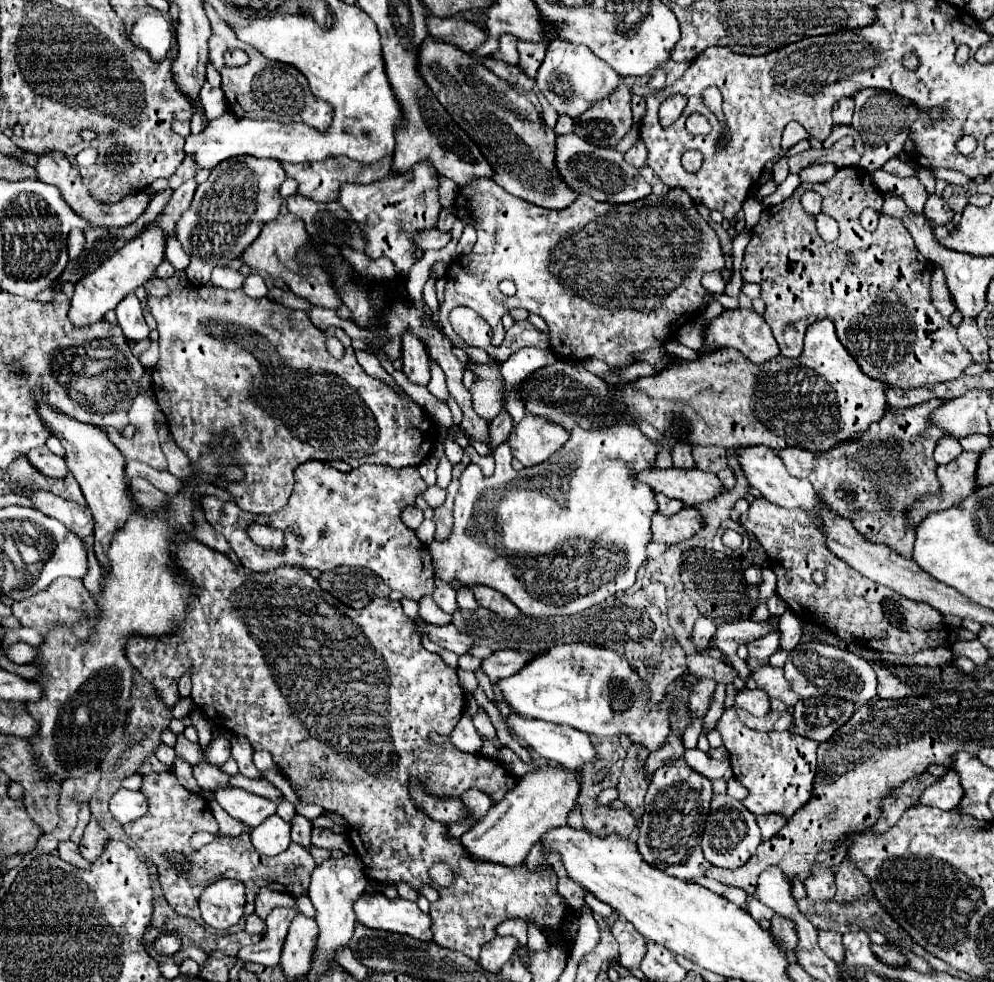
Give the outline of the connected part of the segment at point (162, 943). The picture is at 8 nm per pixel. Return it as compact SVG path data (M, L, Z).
M161 935L161 937L157 937L157 939L153 941L153 945L151 945L151 949L153 949L157 955L173 955L173 953L179 951L179 947L181 947L181 941L179 941L179 937L175 937L175 935Z

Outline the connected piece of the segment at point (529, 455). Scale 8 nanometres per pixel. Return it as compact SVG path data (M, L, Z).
M527 413L509 437L509 445L515 459L525 467L533 467L547 461L567 439L569 435L563 427L555 427L555 423L547 423L545 417Z

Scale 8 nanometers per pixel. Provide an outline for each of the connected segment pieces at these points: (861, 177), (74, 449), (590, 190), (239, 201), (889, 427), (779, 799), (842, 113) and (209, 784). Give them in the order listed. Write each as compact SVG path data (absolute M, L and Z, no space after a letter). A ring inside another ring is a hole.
M841 167L825 183L799 185L799 189L783 203L763 209L759 223L755 229L751 229L751 241L745 247L741 277L743 281L761 285L761 299L765 301L763 317L771 325L781 355L785 357L797 357L801 353L801 341L809 323L817 319L829 319L837 329L839 341L857 361L861 371L871 379L901 389L957 379L975 361L957 339L957 331L949 319L945 319L931 303L931 273L935 265L917 251L909 231L903 227L903 221L883 215L881 207L883 195L877 189L871 173L863 171L861 167ZM807 189L813 189L823 197L821 213L833 217L839 223L839 237L831 243L819 237L815 229L815 217L799 203L799 197ZM867 207L873 207L879 213L879 225L875 231L865 231L859 225L859 215Z
M39 401L37 405L39 405L41 421L47 425L51 435L55 435L61 441L61 445L65 449L65 461L67 461L69 473L81 485L87 507L91 509L93 519L95 519L95 553L97 553L101 567L107 567L105 551L109 547L111 535L125 523L125 519L133 511L137 511L137 507L127 497L127 479L123 475L125 457L119 453L119 449L113 447L113 443L107 439L107 433L103 429L81 423L81 421L65 415L63 411L57 411L47 401Z
M575 133L557 135L555 167L561 175L561 179L565 181L565 185L569 185L575 193L587 193L597 201L619 205L619 203L637 201L637 199L651 193L649 183L639 175L637 169L633 169L631 173L623 171L623 167L627 167L625 159L623 159L623 153L619 153L617 149L595 147L595 145L583 141L581 137L577 137Z
M253 155L231 157L211 169L211 175L195 191L189 211L177 227L177 239L191 257L187 277L191 283L209 283L215 265L225 267L243 253L243 247L259 235L263 223L275 219L281 209L279 187L285 181L285 171L279 159L259 159Z
M931 399L905 409L885 409L881 421L871 423L867 431L859 439L849 439L829 451L779 451L779 459L785 463L789 475L797 479L809 479L817 499L827 505L831 511L845 518L851 518L854 527L872 542L881 542L893 547L901 557L913 557L913 541L915 541L915 525L909 523L907 511L911 511L917 497L939 493L941 485L937 481L935 469L937 463L933 459L933 449L939 439L947 433L941 431L935 423L931 423L931 413L945 405L949 399Z
M733 707L723 711L717 723L717 731L723 737L723 747L731 755L731 767L733 767L735 779L749 791L749 795L741 799L741 803L753 815L777 811L789 817L795 809L807 803L807 799L811 797L811 783L813 783L815 767L817 767L815 741L789 731L783 731L783 733L753 731L739 721Z
M841 99L833 107L833 123L835 125L849 125L853 117L853 99Z
M203 761L199 765L195 765L193 771L195 771L195 779L197 779L199 787L205 791L211 791L211 793L215 793L221 787L227 787L231 781L231 775L227 775L219 767L211 767L209 763L203 763Z

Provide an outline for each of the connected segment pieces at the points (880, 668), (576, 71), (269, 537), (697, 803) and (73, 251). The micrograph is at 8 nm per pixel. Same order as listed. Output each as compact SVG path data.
M873 663L873 669L879 679L879 685L877 685L879 699L901 699L909 693L909 687L895 673L891 673L891 669L879 663Z
M555 39L547 45L547 55L539 67L535 81L559 115L569 115L575 119L597 101L611 95L619 87L621 77L607 63L599 61L585 45Z
M253 525L251 531L249 531L249 535L261 547L271 547L271 549L283 547L283 533L277 531L277 529L271 529L267 525Z
M677 759L673 765L659 767L653 773L645 795L645 815L637 839L639 853L647 863L653 863L661 871L667 871L669 875L685 881L705 877L711 863L703 859L699 835L709 815L709 805L713 797L711 789L711 781L691 769L685 759Z
M71 229L69 233L69 259L77 259L85 247L85 237L81 229Z

